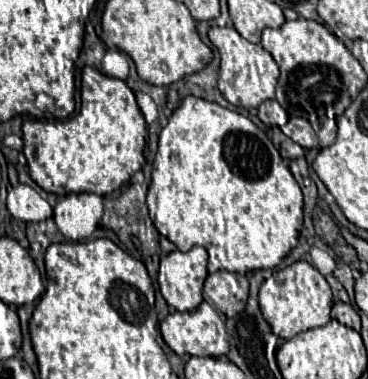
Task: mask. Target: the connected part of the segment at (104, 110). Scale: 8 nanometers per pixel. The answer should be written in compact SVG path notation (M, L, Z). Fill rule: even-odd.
M85 68L81 86L81 112L64 120L44 121L28 119L23 122L23 152L27 156L27 166L31 178L51 194L69 192L93 192L99 196L109 196L127 184L135 172L146 162L144 148L148 138L148 126L135 102L133 90L117 78L109 78L95 68Z

